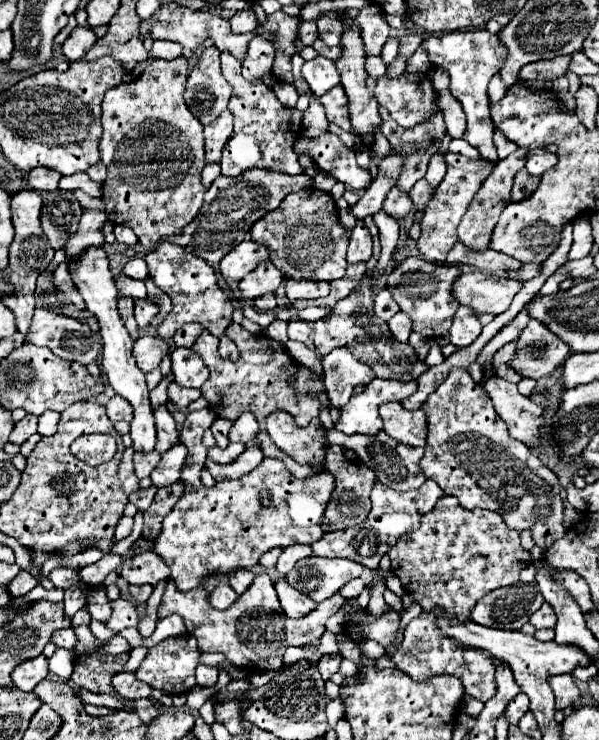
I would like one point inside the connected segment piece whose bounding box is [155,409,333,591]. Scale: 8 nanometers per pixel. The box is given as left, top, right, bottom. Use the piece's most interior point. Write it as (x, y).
(224, 528)

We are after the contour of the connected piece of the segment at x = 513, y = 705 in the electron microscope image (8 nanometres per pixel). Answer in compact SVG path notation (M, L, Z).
M519 693L505 709L505 717L509 723L517 723L525 713L529 711L529 697L525 693Z

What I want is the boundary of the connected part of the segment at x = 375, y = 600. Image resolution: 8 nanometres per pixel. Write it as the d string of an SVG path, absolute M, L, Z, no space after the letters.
M375 571L375 577L373 577L373 593L371 593L371 601L369 601L369 607L367 611L371 615L385 615L385 611L391 611L391 607L385 603L383 599L383 591L385 591L385 585L383 585L383 577L379 571Z

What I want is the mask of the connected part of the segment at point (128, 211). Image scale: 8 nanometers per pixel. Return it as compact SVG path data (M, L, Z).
M181 55L173 61L153 59L145 71L131 83L121 83L105 93L103 99L103 135L99 141L101 159L107 165L107 179L103 183L103 203L107 217L113 225L127 225L139 237L145 251L169 235L179 235L199 213L203 205L205 187L201 185L201 171L205 167L203 153L203 125L185 103L185 81L189 75L189 63Z

